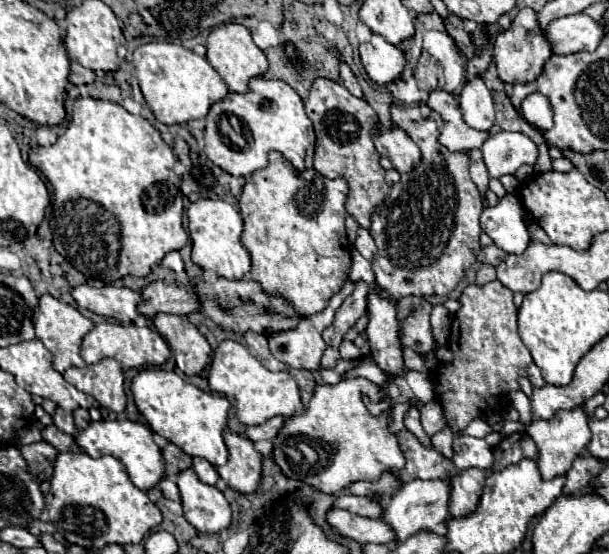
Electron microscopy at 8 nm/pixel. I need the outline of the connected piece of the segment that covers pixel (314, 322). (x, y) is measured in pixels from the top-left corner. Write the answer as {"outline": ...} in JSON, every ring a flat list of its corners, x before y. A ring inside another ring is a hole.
{"outline":[[347,280,347,282,343,284,343,288,341,288,341,290,339,290,331,300,329,300,329,304,327,304,327,308,325,308,323,312,301,318,301,322,299,322,299,326,297,326,295,330,287,330,287,332,283,332,283,334,271,334,271,336,269,336,269,348,271,348,273,356,275,356,277,360,285,362,285,364,291,366,291,368,317,370,317,368,319,368,321,354,323,354,323,350,325,350,325,342,323,342,321,332,323,332,323,330,333,322,333,316,335,316,337,308,339,308,341,302,351,294,351,290,355,290,355,286,357,286,357,282]]}

